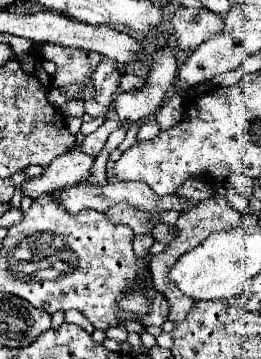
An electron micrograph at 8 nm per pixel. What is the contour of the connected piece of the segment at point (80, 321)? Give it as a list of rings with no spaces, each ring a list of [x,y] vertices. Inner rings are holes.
[[[68,311],[66,313],[66,323],[70,323],[70,325],[78,325],[78,327],[82,327],[86,333],[92,333],[94,331],[94,327],[92,327],[92,323],[88,323],[88,319],[84,317],[84,315],[80,315],[78,311]]]

